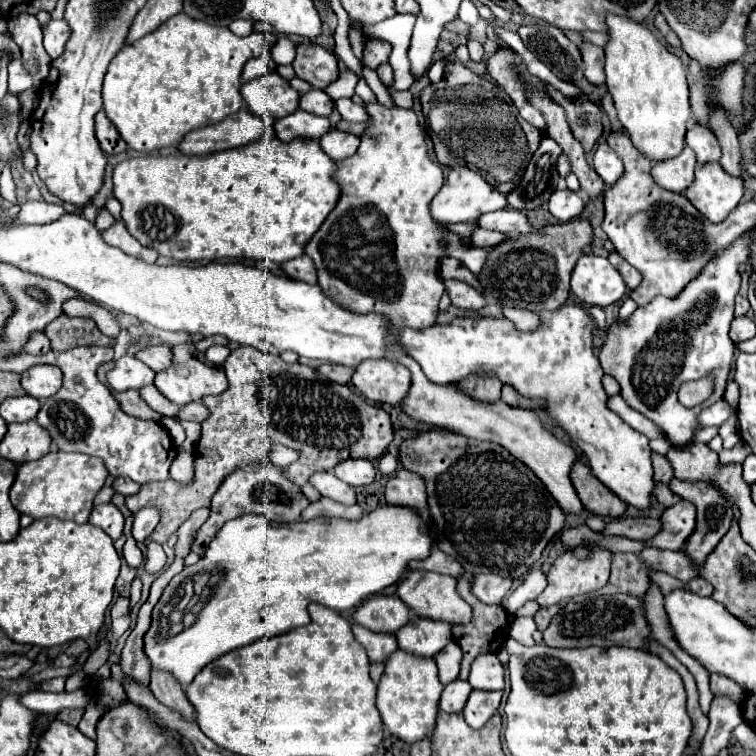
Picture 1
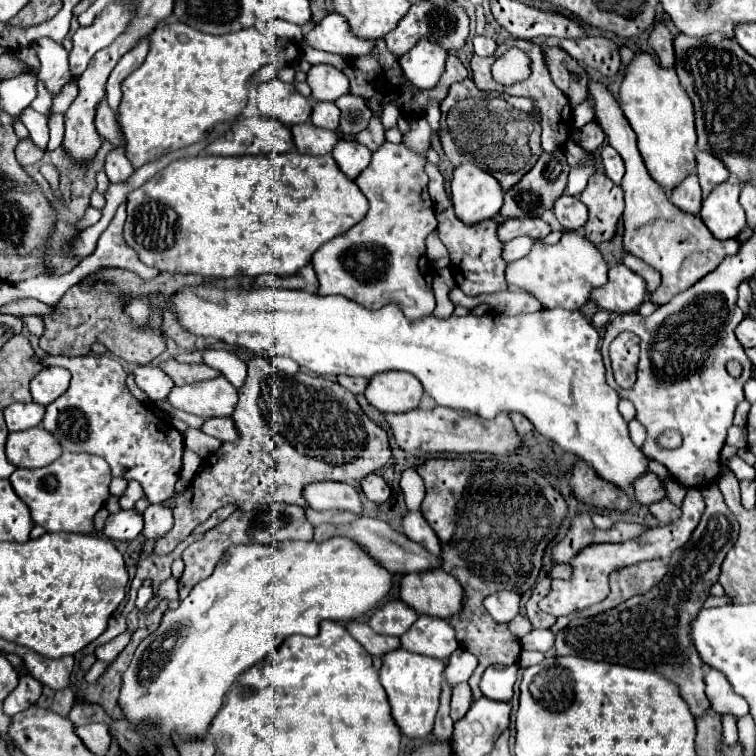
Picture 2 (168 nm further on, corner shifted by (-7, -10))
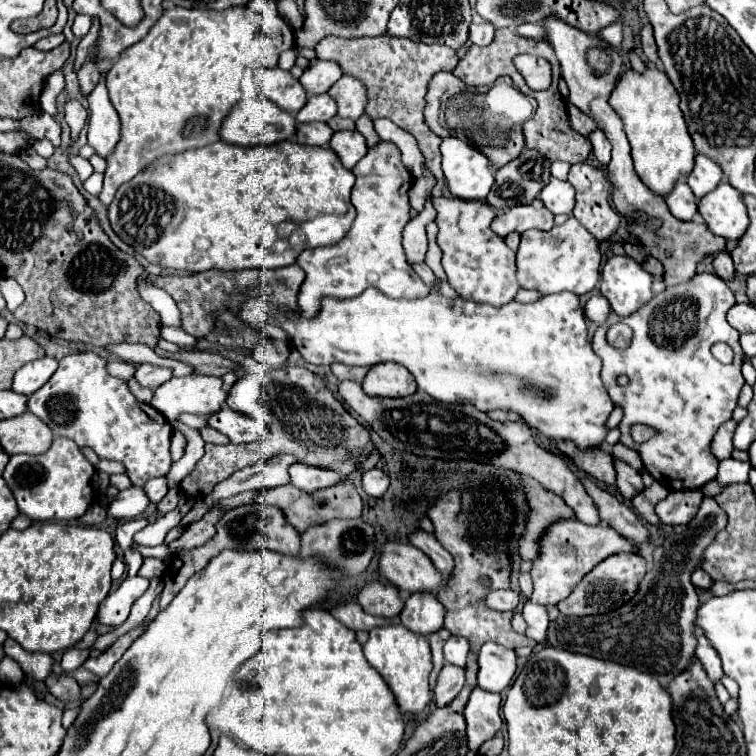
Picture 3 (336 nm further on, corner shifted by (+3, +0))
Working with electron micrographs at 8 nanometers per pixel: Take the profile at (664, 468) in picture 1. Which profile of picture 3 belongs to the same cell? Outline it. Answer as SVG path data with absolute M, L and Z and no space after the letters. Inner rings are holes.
M614 460L614 466L616 466L616 486L618 486L618 492L630 500L634 498L638 492L644 490L644 484L642 484L642 476L632 468L628 466L626 462L622 460Z

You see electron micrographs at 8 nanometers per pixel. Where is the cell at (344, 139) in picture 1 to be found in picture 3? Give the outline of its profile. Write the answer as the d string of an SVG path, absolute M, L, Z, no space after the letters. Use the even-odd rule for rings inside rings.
M358 130L334 132L334 136L330 140L330 148L338 154L338 158L342 160L342 164L348 170L352 170L358 164L358 160L362 160L368 152L366 138Z

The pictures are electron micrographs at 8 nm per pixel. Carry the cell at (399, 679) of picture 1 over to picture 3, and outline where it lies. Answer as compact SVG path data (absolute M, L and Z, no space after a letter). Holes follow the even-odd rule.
M402 624L398 626L380 626L370 630L370 638L364 644L366 660L384 676L386 684L394 692L398 706L404 712L420 712L430 702L430 682L428 676L432 672L432 654L428 638L416 632L410 632Z

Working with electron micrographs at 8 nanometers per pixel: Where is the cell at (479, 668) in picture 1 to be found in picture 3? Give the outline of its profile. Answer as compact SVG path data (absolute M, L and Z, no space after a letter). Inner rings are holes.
M486 642L480 648L478 666L478 686L488 692L502 692L516 672L516 654L496 642Z

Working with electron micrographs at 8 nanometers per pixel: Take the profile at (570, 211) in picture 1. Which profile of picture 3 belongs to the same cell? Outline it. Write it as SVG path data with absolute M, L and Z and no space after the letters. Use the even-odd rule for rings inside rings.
M552 178L540 192L540 200L554 214L572 214L574 208L574 188L570 182Z

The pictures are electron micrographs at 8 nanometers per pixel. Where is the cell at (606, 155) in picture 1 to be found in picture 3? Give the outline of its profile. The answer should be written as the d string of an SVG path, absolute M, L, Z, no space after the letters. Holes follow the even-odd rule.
M596 128L594 132L590 132L588 138L590 138L590 142L592 142L592 152L594 152L594 156L600 160L602 166L606 166L606 164L610 162L610 150L612 150L608 138L606 138L604 132L598 130L598 128Z

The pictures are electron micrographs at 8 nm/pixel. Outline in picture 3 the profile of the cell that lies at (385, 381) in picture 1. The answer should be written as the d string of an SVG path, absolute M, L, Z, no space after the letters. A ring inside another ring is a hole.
M382 362L370 368L362 388L372 396L410 396L416 392L416 380L406 368L394 362Z

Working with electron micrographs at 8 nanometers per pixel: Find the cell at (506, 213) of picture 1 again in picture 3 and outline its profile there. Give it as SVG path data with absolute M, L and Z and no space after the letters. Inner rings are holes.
M526 204L526 206L514 206L514 208L500 212L492 222L492 230L502 238L508 236L510 232L522 234L530 228L552 230L554 228L554 214L550 210L546 210L544 206Z

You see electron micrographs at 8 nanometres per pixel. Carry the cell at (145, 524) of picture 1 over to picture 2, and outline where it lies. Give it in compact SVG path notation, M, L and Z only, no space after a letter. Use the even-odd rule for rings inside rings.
M150 504L144 512L144 530L142 536L146 540L158 540L164 538L174 526L174 518L170 508L162 504Z

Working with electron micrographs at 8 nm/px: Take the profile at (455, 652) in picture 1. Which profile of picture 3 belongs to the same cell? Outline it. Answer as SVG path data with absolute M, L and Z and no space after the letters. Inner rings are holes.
M450 636L450 640L446 640L446 644L444 644L446 662L464 668L466 656L468 656L468 640L462 636Z

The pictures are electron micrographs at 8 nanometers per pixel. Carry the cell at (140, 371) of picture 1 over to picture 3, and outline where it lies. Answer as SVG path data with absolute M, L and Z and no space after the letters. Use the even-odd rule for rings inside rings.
M140 364L136 368L136 380L146 386L146 388L158 388L162 386L166 380L172 378L172 368L160 368L160 366L152 366L152 364Z

